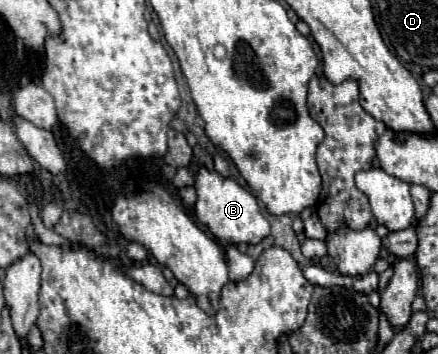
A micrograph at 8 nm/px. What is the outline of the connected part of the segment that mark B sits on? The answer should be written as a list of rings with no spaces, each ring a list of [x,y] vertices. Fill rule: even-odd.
[[[201,167],[195,179],[195,189],[197,189],[195,215],[221,243],[255,245],[269,235],[269,223],[261,215],[257,199],[253,197],[251,191],[243,189],[235,179],[225,179],[217,171],[207,171],[205,167]]]

